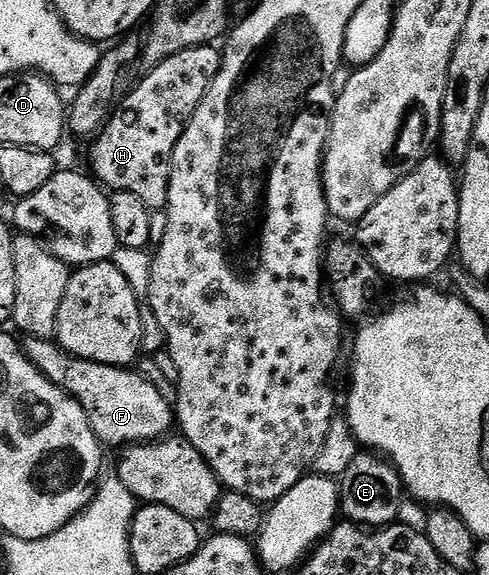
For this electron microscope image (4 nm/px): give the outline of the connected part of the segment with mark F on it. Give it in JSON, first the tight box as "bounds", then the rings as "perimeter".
{"bounds":[22,337,173,448],"perimeter":[[[25,337],[22,349],[46,380],[58,384],[58,388],[82,404],[94,436],[105,447],[123,448],[129,444],[155,442],[171,431],[168,429],[173,429],[173,403],[164,399],[163,392],[150,379],[135,374],[135,369],[82,360],[66,353],[50,338]]]}

